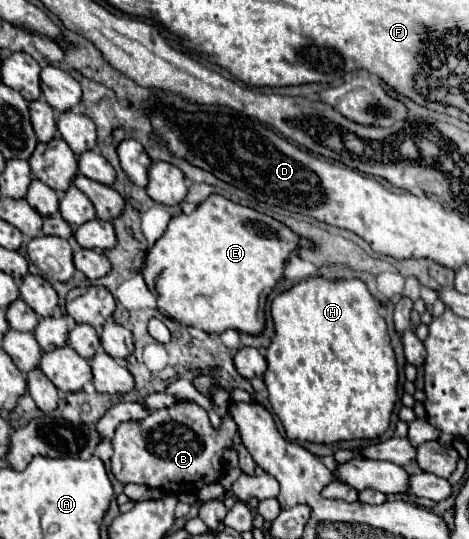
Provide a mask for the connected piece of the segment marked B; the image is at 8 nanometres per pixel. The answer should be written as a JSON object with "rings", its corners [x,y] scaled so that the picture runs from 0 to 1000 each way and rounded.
{"rings":[[[407,742],[373,746],[369,757],[343,757],[313,768],[313,776],[292,783],[262,783],[245,809],[241,809],[241,850],[237,850],[237,876],[262,898],[309,898],[322,905],[339,905],[356,917],[390,917],[412,913],[420,917],[437,898],[463,894],[475,872],[475,835],[497,831],[497,813],[505,801],[505,787],[488,768],[471,776],[471,790],[454,794],[446,783],[446,768],[437,757]]]}

